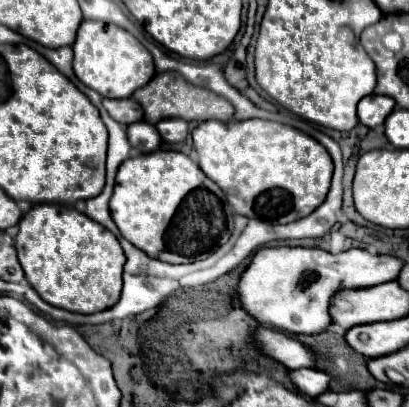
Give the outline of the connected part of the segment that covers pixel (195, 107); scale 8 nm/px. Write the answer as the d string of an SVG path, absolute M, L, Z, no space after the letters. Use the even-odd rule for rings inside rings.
M177 72L155 74L151 78L151 82L147 82L143 88L139 88L133 94L133 98L143 106L143 112L145 112L143 120L149 122L149 124L157 124L159 120L167 118L167 114L199 114L199 118L195 118L197 122L203 122L203 120L229 122L233 118L233 106L231 106L231 102L227 102L223 96L219 96L219 94L207 90L207 88L199 88L199 86L189 84ZM157 114L163 114L163 116L157 116ZM211 114L217 114L217 118L211 118Z

